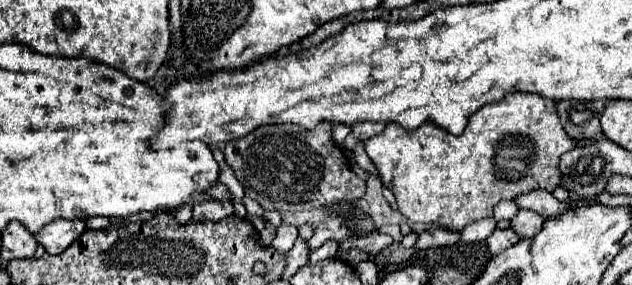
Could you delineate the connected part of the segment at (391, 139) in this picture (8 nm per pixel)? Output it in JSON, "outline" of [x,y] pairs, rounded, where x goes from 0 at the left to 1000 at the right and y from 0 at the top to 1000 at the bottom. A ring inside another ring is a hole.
{"outline":[[[812,323],[786,365],[755,386],[742,414],[742,435],[729,477],[707,470],[682,428],[672,428],[653,463],[644,463],[631,435],[612,435],[603,470],[578,498],[578,533],[597,589],[606,653],[625,681],[638,758],[644,758],[650,779],[695,786],[698,800],[729,814],[739,786],[780,758],[780,723],[793,702],[812,702],[815,688],[840,667],[875,674],[884,653],[881,568],[888,540],[907,512],[910,498],[894,470],[894,456],[888,456],[875,351],[853,330]]]}

